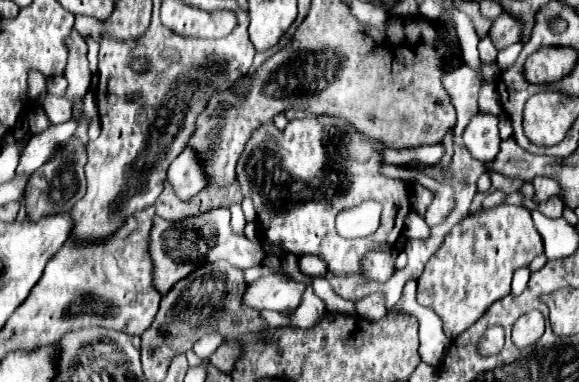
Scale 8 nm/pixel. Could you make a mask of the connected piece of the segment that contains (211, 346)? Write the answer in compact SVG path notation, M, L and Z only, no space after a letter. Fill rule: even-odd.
M208 333L208 335L204 335L204 337L194 345L194 353L196 353L200 359L208 359L208 357L218 349L220 343L224 343L224 341L222 341L222 335L218 335L218 333Z

